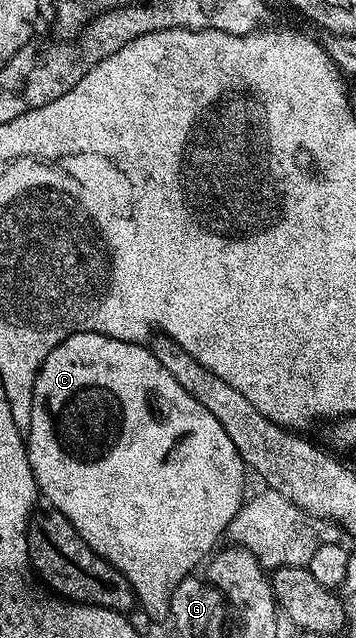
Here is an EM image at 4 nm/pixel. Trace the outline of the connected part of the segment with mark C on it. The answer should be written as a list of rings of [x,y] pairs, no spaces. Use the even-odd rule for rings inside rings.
[[[74,333],[66,337],[46,357],[46,361],[41,365],[40,372],[36,374],[36,384],[32,386],[32,408],[27,412],[28,427],[26,423],[26,442],[28,444],[28,460],[30,469],[34,473],[36,490],[41,496],[44,495],[47,502],[58,513],[62,513],[78,529],[82,541],[90,545],[126,581],[130,581],[132,591],[136,595],[136,602],[145,612],[161,612],[168,604],[169,599],[174,597],[174,589],[182,580],[189,578],[192,571],[200,562],[203,564],[217,550],[216,542],[225,538],[230,521],[238,513],[240,506],[246,501],[244,495],[244,475],[246,468],[238,449],[234,449],[234,441],[226,437],[226,429],[218,425],[214,413],[210,409],[202,409],[170,373],[158,361],[156,354],[144,343],[131,343],[130,341],[118,341],[114,337],[106,337],[102,333]]]

